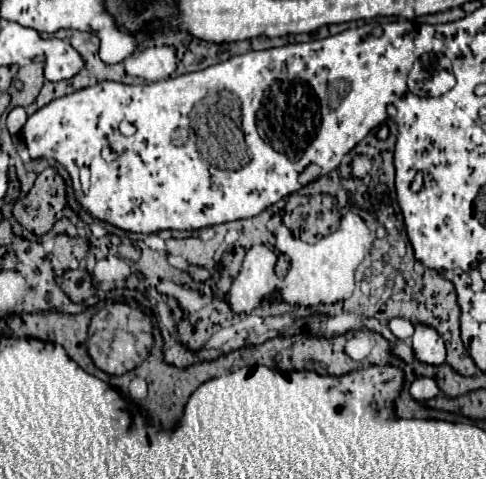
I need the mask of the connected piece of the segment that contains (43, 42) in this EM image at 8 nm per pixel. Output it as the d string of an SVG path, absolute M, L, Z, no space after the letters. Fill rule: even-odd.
M36 39L36 55L46 57L46 79L62 81L72 78L83 67L84 61L70 43L60 39Z

